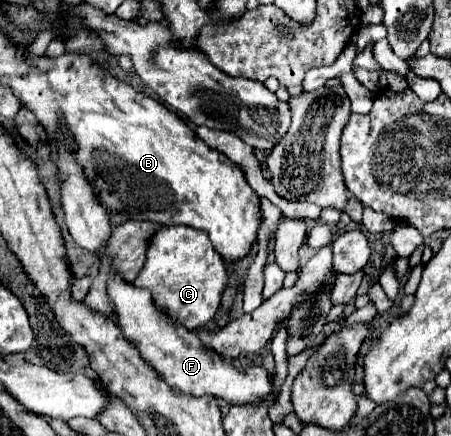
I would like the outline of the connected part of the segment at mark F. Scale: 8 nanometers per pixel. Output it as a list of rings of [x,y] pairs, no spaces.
[[[115,276],[113,280],[109,280],[109,298],[113,298],[119,326],[125,336],[139,348],[141,356],[149,364],[153,364],[153,368],[165,378],[169,386],[191,396],[213,394],[229,404],[253,404],[271,392],[273,382],[263,366],[247,366],[245,372],[237,370],[217,352],[203,346],[195,332],[175,328],[169,316],[157,310],[147,290],[135,288],[133,284],[125,284]]]

